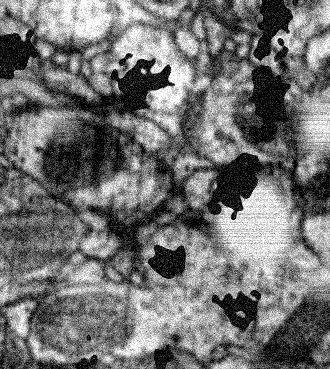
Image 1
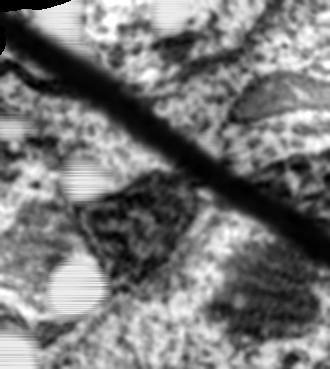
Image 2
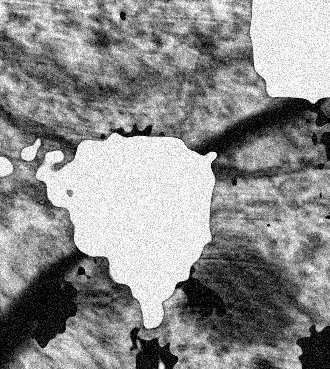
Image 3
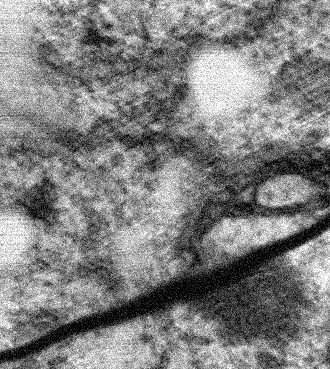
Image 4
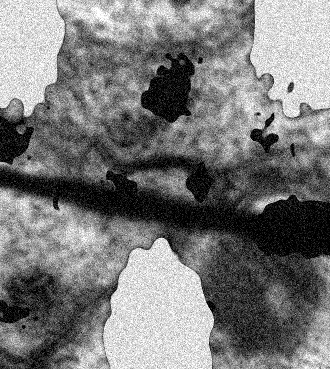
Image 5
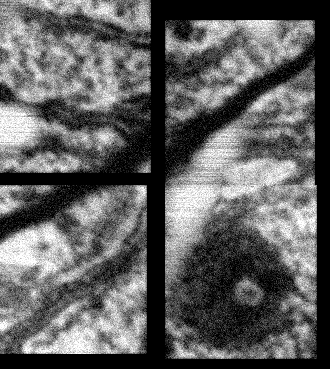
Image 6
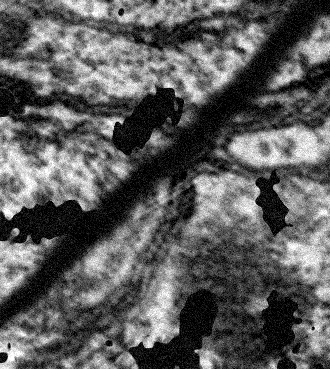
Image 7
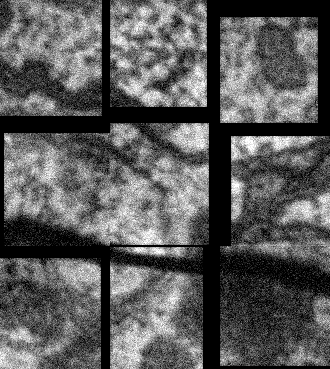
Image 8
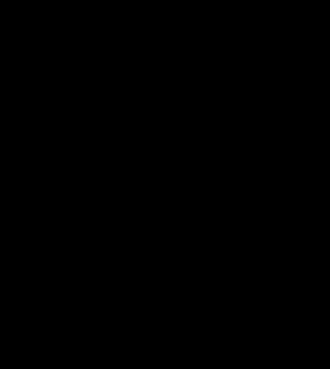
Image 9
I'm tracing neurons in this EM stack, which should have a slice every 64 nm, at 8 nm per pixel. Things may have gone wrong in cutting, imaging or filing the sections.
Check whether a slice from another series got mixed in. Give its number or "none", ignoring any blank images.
1

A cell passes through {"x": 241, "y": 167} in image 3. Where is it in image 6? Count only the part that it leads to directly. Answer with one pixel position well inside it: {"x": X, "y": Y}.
{"x": 255, "y": 174}

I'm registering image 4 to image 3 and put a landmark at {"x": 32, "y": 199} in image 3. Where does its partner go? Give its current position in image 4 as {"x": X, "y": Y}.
{"x": 32, "y": 213}

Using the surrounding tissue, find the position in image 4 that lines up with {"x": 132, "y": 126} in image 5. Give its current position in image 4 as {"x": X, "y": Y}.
{"x": 140, "y": 103}

